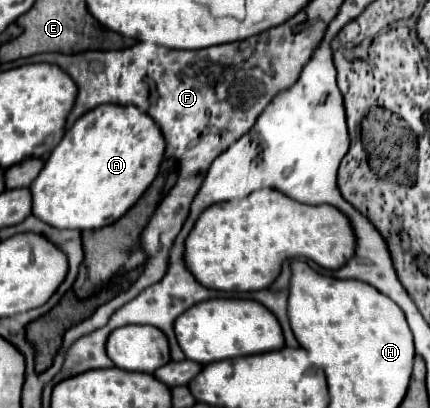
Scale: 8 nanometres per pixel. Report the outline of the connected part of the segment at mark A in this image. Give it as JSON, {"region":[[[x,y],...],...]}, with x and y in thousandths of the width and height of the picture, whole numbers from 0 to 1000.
{"region":[[[233,257],[191,282],[144,336],[130,365],[116,375],[93,429],[70,449],[74,527],[130,561],[233,561],[279,537],[340,468],[367,424],[381,380],[381,341],[349,282],[335,282],[321,262]]]}

